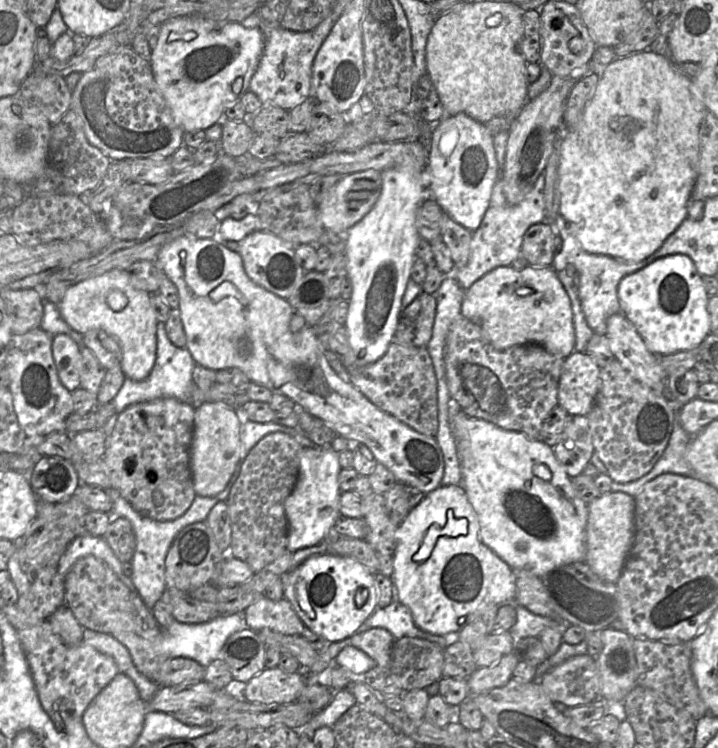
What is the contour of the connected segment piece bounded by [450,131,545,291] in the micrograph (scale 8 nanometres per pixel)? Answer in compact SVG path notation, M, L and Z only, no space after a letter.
M501 131L494 135L494 149L499 165L499 178L493 186L490 203L481 224L477 230L472 232L470 257L467 265L462 268L455 268L454 265L453 273L450 274L457 279L465 291L467 291L473 283L495 268L511 266L521 250L524 234L527 229L534 224L543 223L545 221L544 171L537 178L533 189L520 203L510 205L506 200L502 188L501 173L505 165L508 138L509 131Z

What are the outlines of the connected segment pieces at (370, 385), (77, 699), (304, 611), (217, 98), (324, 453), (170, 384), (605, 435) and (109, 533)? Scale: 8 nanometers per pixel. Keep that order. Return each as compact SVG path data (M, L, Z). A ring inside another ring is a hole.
M337 325L329 339L329 351L335 353L342 361L344 367L349 372L350 383L376 407L392 415L415 431L430 437L436 437L438 432L437 381L427 347L408 347L392 342L385 355L379 360L366 366L357 366L354 352L349 344L346 327L345 325Z
M15 604L1 605L1 610L17 630L42 707L55 723L56 729L63 730L65 723L82 718L94 698L120 672L116 662L86 643L66 645L54 633L48 620L36 625L25 624Z
M331 554L313 556L281 578L284 598L290 602L302 623L326 642L335 643L351 637L378 608L375 575L352 558ZM365 588L368 590L367 602L358 608L355 604L356 592Z
M187 15L161 24L150 64L176 124L184 132L191 132L221 122L226 108L240 102L249 91L263 49L263 33L239 22L217 23L203 16Z
M330 445L302 449L297 482L285 501L288 551L294 553L303 548L313 547L332 534L336 521L342 517L339 511L342 492L338 484L341 469L338 453Z
M158 322L156 327L156 345L156 359L148 377L140 381L125 378L118 393L111 401L115 407L116 413L109 417L102 427L102 431L106 437L110 436L112 433L117 421L118 413L131 404L163 397L173 397L180 401L191 403L193 391L192 372L196 363L190 352L186 347L176 347L169 340L165 331L165 324L161 322Z
M614 359L600 369L600 388L588 414L594 452L617 483L635 481L647 474L664 452L675 420L675 405L634 379Z
M112 517L103 537L121 562L131 561L136 549L136 538L128 519Z

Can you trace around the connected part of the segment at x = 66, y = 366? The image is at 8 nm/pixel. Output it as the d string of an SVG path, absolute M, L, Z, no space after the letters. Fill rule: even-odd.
M67 334L52 336L52 356L59 380L70 392L80 387L80 346Z

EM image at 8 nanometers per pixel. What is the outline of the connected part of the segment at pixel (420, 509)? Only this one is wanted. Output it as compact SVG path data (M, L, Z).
M440 485L432 492L426 494L423 500L412 509L397 527L395 541L396 548L393 557L394 569L392 576L394 584L394 599L410 609L415 625L421 630L438 636L444 636L446 634L456 635L481 611L496 605L515 604L516 578L514 571L481 541L478 516L470 504L462 485Z

